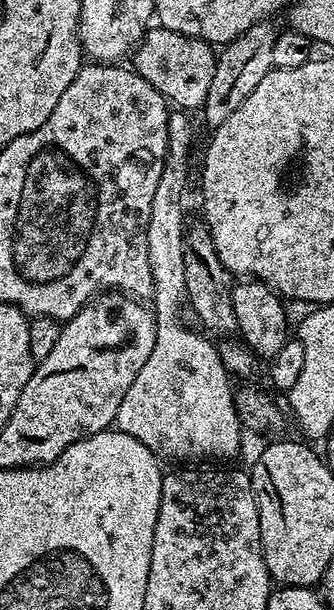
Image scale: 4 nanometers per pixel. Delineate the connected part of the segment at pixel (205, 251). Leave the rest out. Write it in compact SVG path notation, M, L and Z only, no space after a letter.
M190 222L184 234L186 261L186 300L188 306L193 306L197 319L206 327L204 330L210 336L221 335L229 337L237 331L235 321L235 305L233 304L233 288L231 276L219 261L215 253L215 245L208 227L204 222Z

